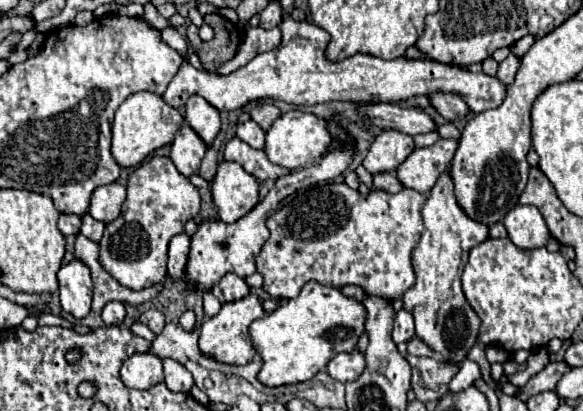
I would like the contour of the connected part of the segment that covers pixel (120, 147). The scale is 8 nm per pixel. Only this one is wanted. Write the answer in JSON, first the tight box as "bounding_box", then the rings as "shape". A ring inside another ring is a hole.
{"bounding_box":[110,92,184,168],"shape":[[[136,92],[128,96],[116,110],[116,116],[112,122],[112,150],[110,152],[120,166],[134,168],[148,154],[170,144],[174,140],[174,134],[182,126],[182,122],[184,122],[182,114],[176,108],[168,106],[162,100],[162,96],[154,92]]]}

